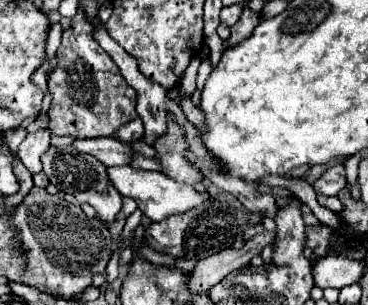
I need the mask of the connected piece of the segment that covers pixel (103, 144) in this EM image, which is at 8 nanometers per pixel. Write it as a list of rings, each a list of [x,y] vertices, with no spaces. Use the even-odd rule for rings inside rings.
[[[116,138],[76,140],[74,148],[78,152],[96,156],[104,166],[126,166],[132,162],[132,146],[126,142],[118,142]]]

